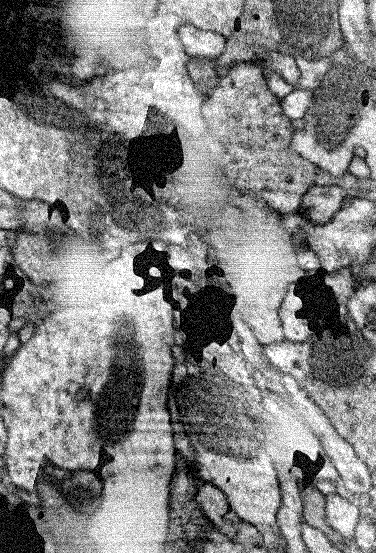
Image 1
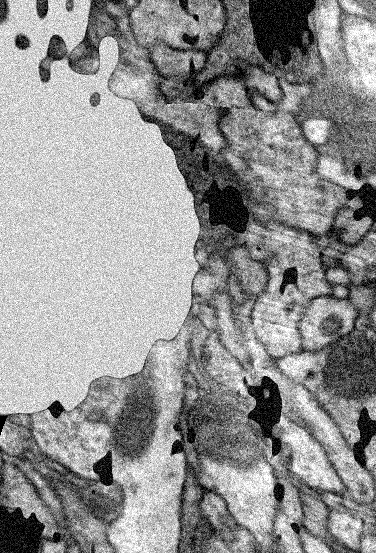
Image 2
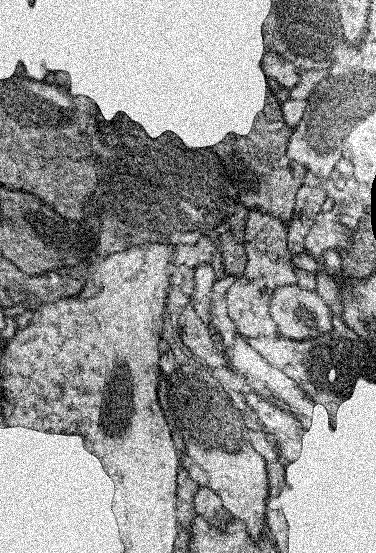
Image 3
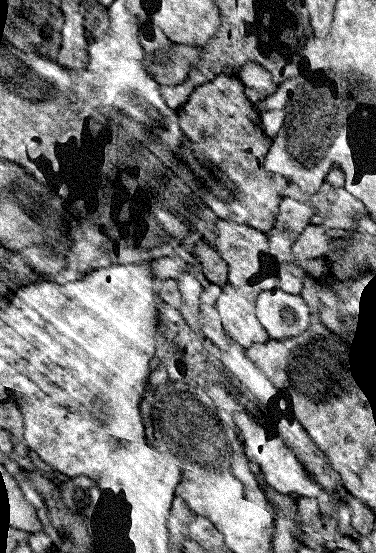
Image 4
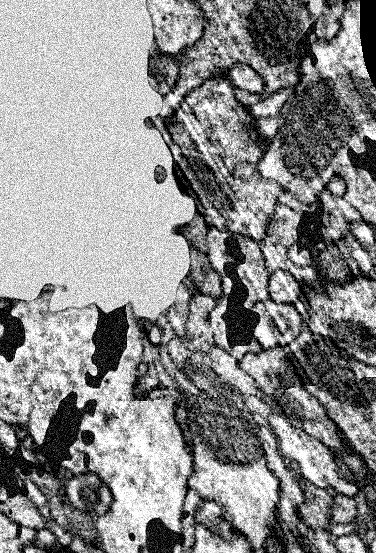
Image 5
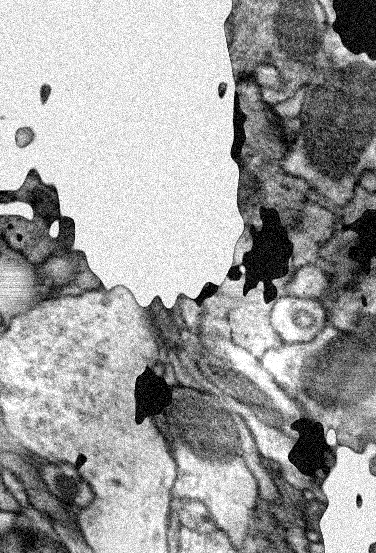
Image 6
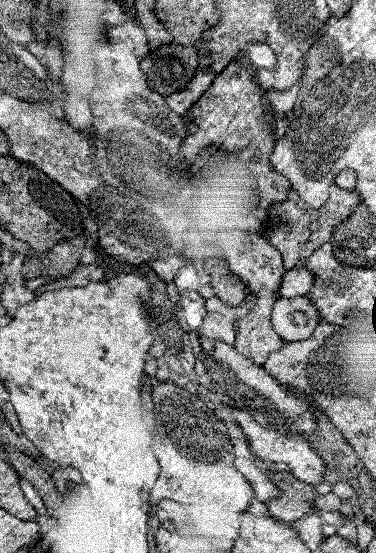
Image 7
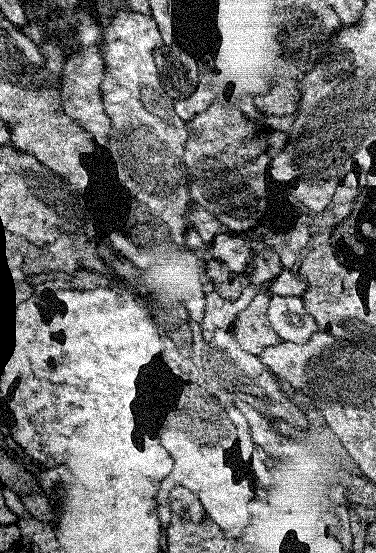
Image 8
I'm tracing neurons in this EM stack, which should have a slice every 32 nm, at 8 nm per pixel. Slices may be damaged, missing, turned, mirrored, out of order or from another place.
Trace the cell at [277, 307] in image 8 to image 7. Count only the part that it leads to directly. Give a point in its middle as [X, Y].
[295, 319]

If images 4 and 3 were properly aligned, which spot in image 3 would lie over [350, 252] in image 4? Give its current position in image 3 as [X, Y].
[357, 240]

